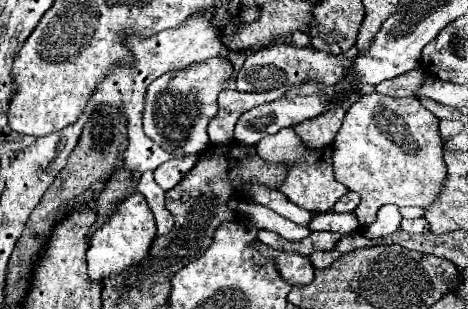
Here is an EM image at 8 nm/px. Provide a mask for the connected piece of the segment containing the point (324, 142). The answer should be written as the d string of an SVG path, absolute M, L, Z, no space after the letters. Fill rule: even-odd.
M334 106L334 108L328 108L328 112L312 118L312 120L304 120L304 122L296 124L296 134L302 142L302 146L312 148L312 150L330 146L336 132L340 130L344 114L346 114L344 106Z

